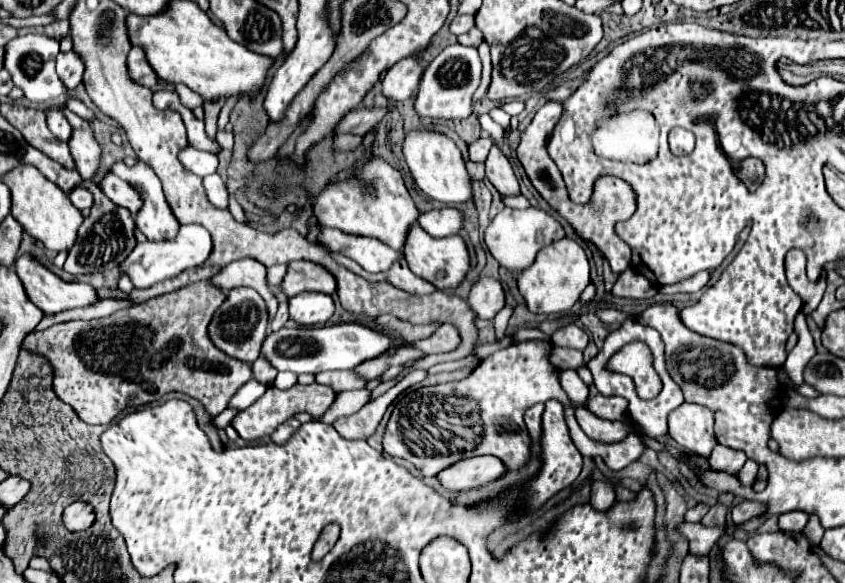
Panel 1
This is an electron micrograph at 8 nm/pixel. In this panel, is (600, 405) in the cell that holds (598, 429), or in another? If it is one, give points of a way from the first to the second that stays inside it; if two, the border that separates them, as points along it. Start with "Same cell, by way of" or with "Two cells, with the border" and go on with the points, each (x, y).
Two cells, with the border (583, 407), (585, 407), (587, 411), (592, 412), (592, 414), (595, 414), (595, 416), (598, 416), (598, 418), (604, 420), (624, 420)

